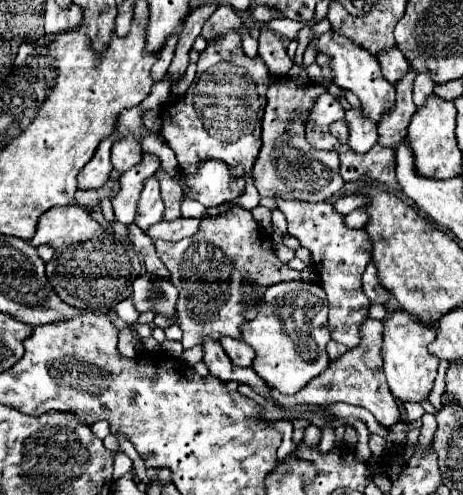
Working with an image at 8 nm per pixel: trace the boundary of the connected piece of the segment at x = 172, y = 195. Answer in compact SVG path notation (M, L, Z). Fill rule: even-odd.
M162 167L156 171L156 175L160 179L162 201L166 205L166 209L164 209L164 221L174 221L174 219L180 217L180 201L184 197L184 191L182 191L180 183L174 181L172 177L168 177Z

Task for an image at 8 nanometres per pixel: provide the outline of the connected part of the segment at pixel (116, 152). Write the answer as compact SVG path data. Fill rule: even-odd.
M134 135L118 139L114 143L114 147L112 147L112 157L110 157L114 169L120 171L120 173L124 173L130 167L138 165L142 161L142 153L140 151L142 151L142 147L140 147L138 139L134 139Z

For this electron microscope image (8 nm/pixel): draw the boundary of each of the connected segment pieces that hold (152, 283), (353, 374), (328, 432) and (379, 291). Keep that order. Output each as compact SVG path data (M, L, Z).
M140 275L134 281L134 305L140 313L144 309L154 311L156 315L176 315L178 289L164 279L154 279L150 275Z
M366 319L360 331L362 331L360 345L346 351L338 361L332 361L324 373L314 377L296 395L288 397L288 395L280 395L278 391L272 389L272 397L286 407L294 407L294 405L302 405L302 403L326 407L330 403L344 401L344 403L368 409L382 427L396 425L400 421L400 407L394 401L394 397L388 389L388 383L384 379L384 371L382 371L382 353L380 353L380 349L382 349L382 321Z
M326 425L326 427L322 429L322 439L320 439L320 443L318 443L320 451L328 453L328 449L332 449L332 447L334 447L334 441L336 441L336 433L334 433L334 427Z
M368 265L366 267L362 281L364 281L364 293L372 299L372 303L388 303L390 293L380 283L380 279L376 275L376 265Z

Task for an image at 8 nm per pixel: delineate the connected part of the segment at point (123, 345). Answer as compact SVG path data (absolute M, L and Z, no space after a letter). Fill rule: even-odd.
M131 327L122 329L119 333L118 351L121 357L131 359L136 357L135 346L141 342L141 339L133 333Z

